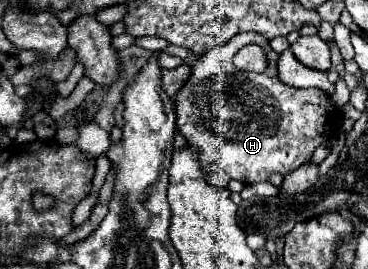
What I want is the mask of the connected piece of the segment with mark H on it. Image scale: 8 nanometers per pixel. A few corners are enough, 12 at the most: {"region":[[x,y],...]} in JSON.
{"region":[[199,57],[175,95],[203,173],[267,181],[337,133],[317,87]]}

